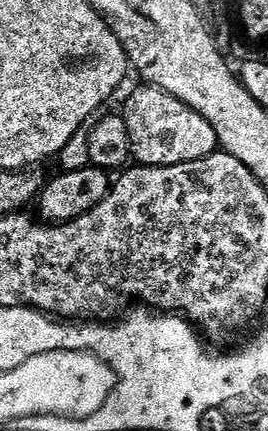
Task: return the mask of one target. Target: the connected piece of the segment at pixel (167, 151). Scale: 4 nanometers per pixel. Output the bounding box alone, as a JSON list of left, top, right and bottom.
[121,86,220,168]

